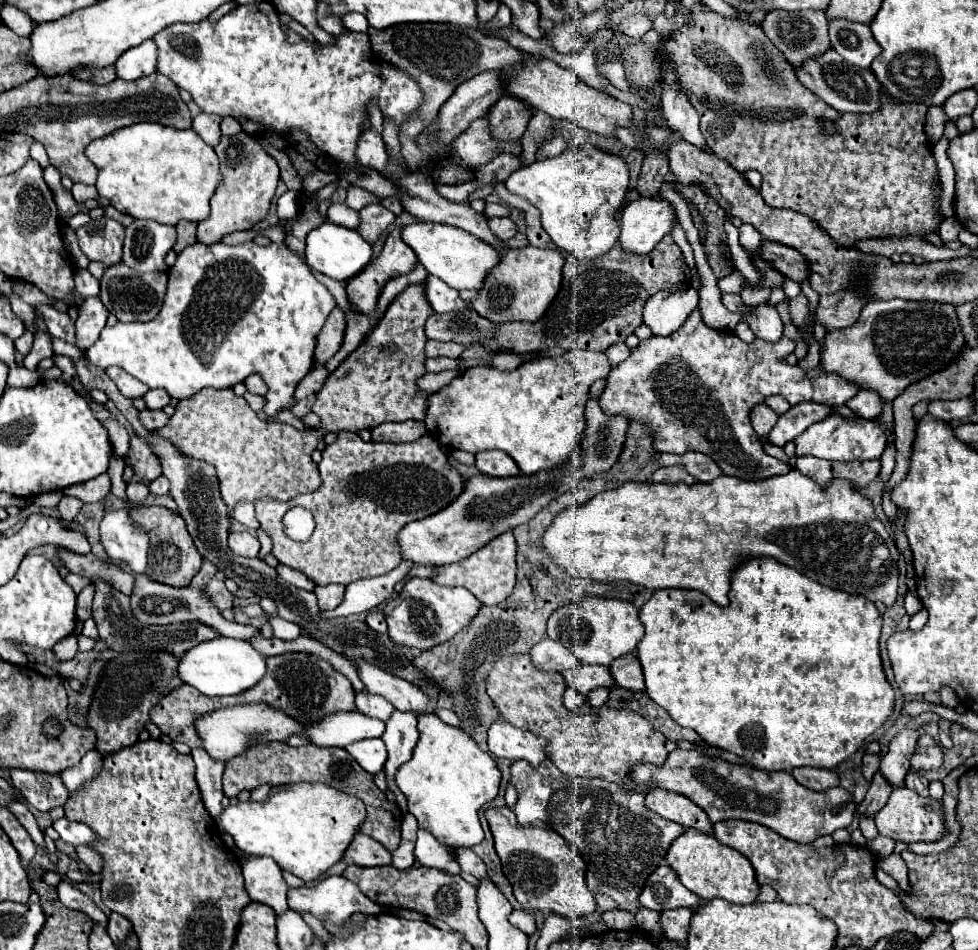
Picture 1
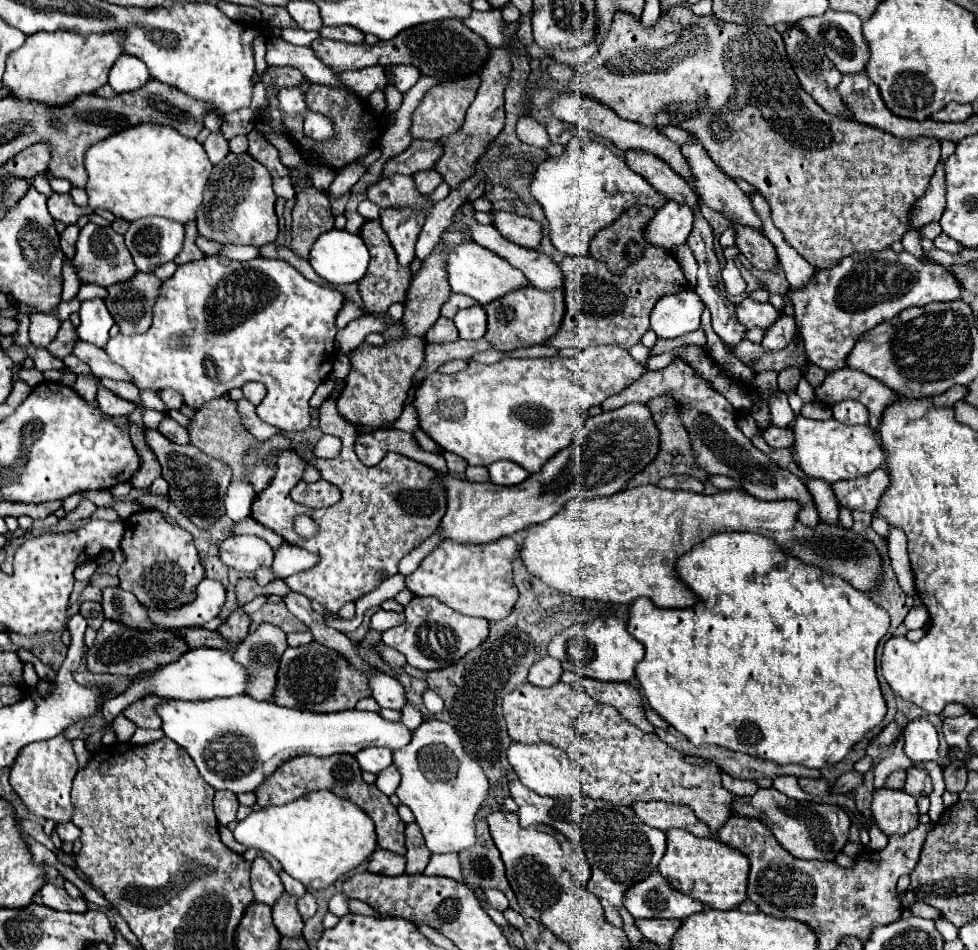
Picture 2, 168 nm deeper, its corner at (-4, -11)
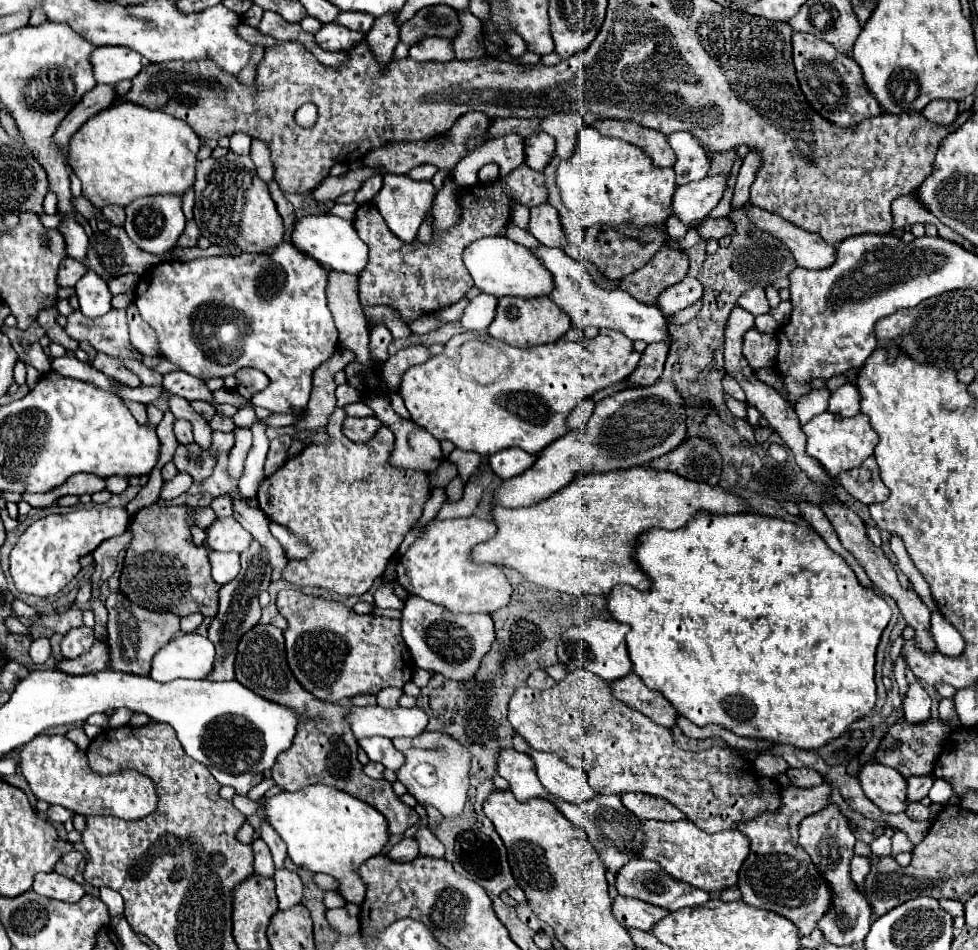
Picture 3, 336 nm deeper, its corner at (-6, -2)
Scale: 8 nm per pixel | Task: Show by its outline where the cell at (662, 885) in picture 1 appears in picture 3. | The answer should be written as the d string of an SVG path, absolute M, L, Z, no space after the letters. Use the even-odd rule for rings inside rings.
M634 858L626 866L620 868L620 872L616 876L616 888L618 888L620 896L628 896L628 898L636 898L636 900L642 900L642 902L648 902L654 906L662 906L662 908L668 908L670 912L686 908L686 906L700 906L710 900L708 892L690 888L690 884L682 884L682 882L674 880L666 870L660 868L660 864L654 864L644 858Z

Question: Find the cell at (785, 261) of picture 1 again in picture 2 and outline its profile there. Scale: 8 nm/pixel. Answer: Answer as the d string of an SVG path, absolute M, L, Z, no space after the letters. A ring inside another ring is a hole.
M736 225L736 247L742 255L746 255L746 259L760 271L772 271L776 269L776 249L774 245L764 239L762 233Z

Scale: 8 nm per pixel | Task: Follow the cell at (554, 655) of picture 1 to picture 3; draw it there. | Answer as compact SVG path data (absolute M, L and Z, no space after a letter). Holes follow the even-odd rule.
M538 668L538 670L534 670L534 672L530 674L528 686L532 686L532 688L550 688L550 686L554 686L554 680L546 674L546 670Z

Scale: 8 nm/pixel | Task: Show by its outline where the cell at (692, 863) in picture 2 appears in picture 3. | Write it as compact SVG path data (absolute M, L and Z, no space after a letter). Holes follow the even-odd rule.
M646 820L642 822L642 828L646 828L646 848L642 852L642 858L658 862L676 880L682 880L706 892L722 892L738 884L738 870L746 860L746 856L750 854L750 842L742 832L724 830L708 834L696 828L690 820L686 822Z

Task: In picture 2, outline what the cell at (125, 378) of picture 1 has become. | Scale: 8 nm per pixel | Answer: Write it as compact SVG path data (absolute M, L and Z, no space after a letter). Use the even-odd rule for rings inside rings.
M102 377L102 379L100 379L100 385L104 385L106 389L110 389L112 393L116 393L118 397L122 397L122 399L126 399L126 401L140 403L140 393L138 393L136 385L132 385L132 383L128 383L128 381L114 381L114 379Z

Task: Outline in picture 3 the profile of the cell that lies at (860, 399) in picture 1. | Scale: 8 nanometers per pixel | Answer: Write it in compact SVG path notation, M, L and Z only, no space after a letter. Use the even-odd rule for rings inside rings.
M852 384L840 386L836 392L830 394L828 410L838 416L856 416L860 414L860 394L858 388Z

